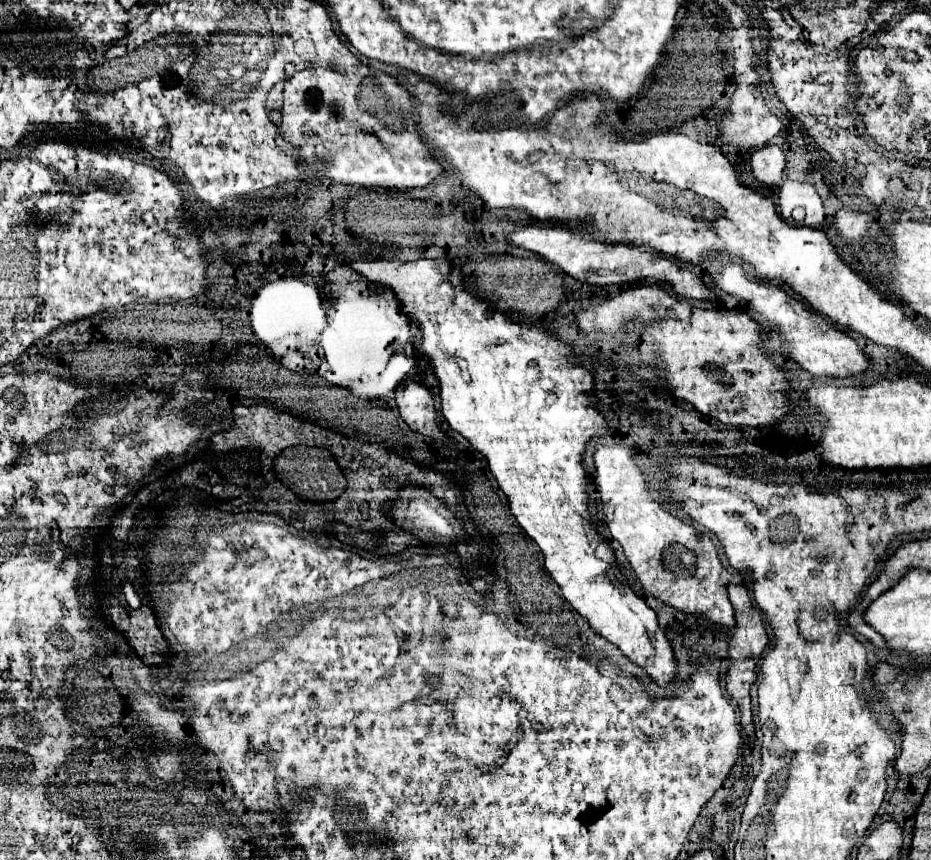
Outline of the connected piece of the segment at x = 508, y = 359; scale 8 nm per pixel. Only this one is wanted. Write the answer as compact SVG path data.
M359 259L351 267L369 281L391 289L403 303L407 315L419 323L423 333L419 349L433 365L439 379L445 419L453 431L461 433L489 461L491 473L509 499L511 513L525 533L539 545L545 557L545 569L561 587L563 597L599 635L615 643L659 685L667 685L675 677L675 657L665 633L657 625L657 615L633 593L615 565L611 547L597 535L589 521L587 479L581 467L581 453L591 437L605 435L601 415L589 407L587 401L587 393L593 389L593 375L573 363L567 345L557 337L551 337L541 329L515 325L487 301L469 295L463 289L459 269L449 261L419 259L409 263L391 263Z

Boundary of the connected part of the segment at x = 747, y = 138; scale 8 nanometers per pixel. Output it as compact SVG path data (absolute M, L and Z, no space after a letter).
M745 21L739 29L735 27L735 35L739 35L739 63L743 63L743 71L739 71L737 77L737 93L733 97L733 105L731 105L731 113L727 113L721 121L721 133L723 133L723 141L743 147L743 149L757 149L761 145L765 145L767 141L771 141L773 137L779 135L783 123L781 119L765 105L765 99L761 97L761 83L759 83L759 73L755 70L755 47L753 47L753 35L751 35L751 27Z

